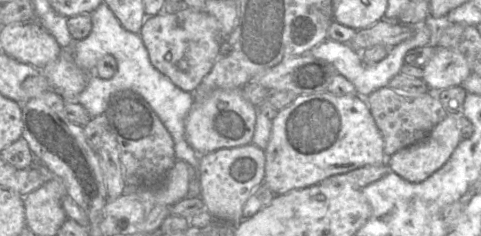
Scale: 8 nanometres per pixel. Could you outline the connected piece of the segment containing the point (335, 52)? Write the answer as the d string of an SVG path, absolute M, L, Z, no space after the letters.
M422 23L406 25L418 25L415 35L392 47L384 59L373 65L365 65L361 59L361 52L353 50L349 44L339 43L330 39L323 40L311 48L305 55L311 55L317 59L333 64L339 74L343 75L353 83L356 94L363 98L367 98L372 92L388 86L390 80L400 73L401 67L405 64L404 58L410 50L427 46L431 43L432 26L430 24Z

